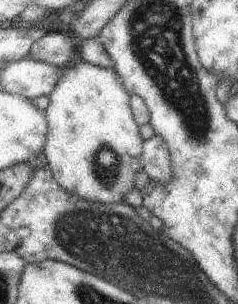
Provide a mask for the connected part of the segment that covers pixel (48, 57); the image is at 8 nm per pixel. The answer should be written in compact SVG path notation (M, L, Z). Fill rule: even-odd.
M56 30L44 34L30 46L29 52L35 62L64 68L70 65L76 57L76 40L66 32Z

